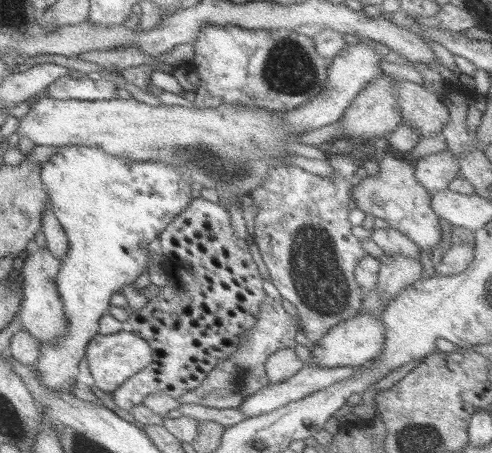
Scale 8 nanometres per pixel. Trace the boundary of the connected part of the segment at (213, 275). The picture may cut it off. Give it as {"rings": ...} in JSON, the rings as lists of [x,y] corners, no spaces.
{"rings":[[[199,196],[192,199],[158,234],[157,242],[161,248],[159,254],[163,256],[160,266],[164,270],[165,285],[145,306],[135,308],[128,314],[124,323],[131,334],[147,342],[153,358],[145,368],[124,380],[111,392],[117,408],[129,412],[132,406],[154,392],[176,399],[193,390],[217,363],[225,362],[236,351],[240,334],[245,334],[255,324],[260,304],[266,297],[261,287],[262,277],[247,248],[246,241],[249,238],[235,237],[229,218],[228,210]]]}

